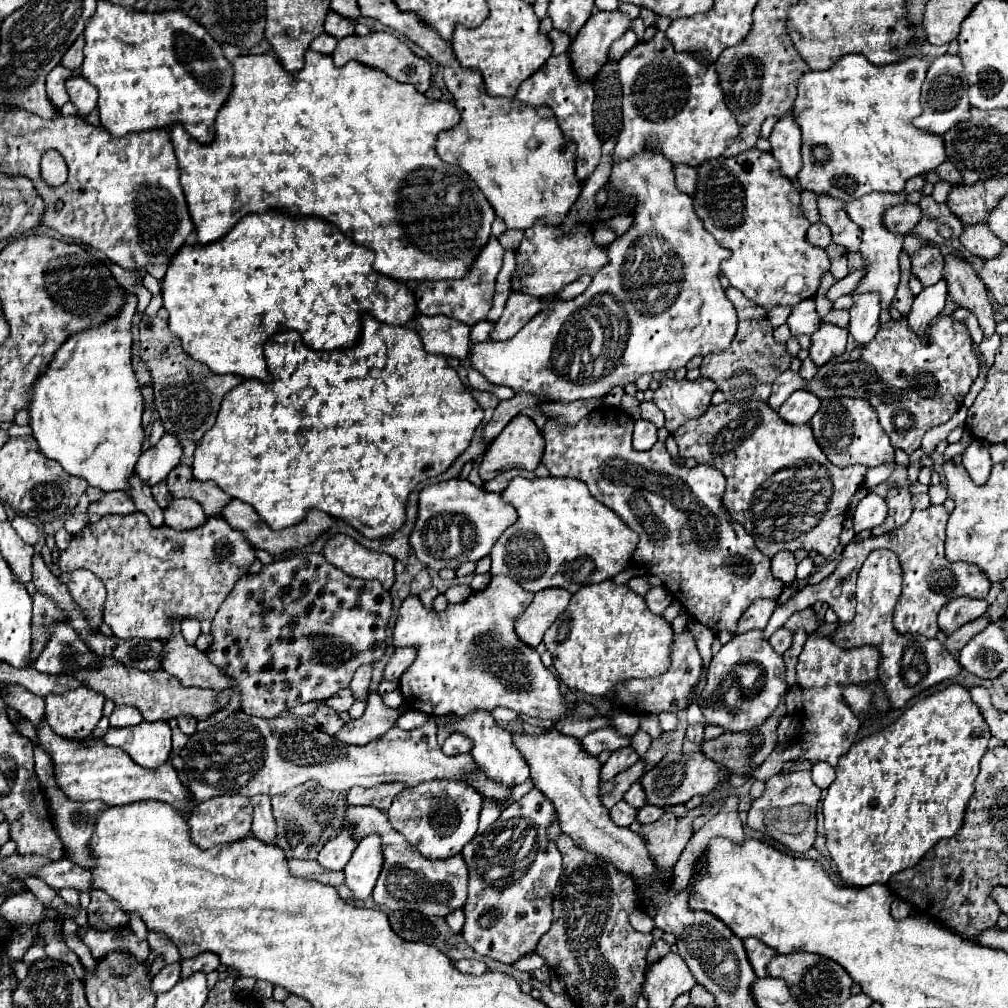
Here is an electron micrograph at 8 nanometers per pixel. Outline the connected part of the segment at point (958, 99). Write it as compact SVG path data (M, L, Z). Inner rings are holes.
M942 55L934 59L930 65L924 85L922 85L922 115L912 121L914 127L934 133L934 135L944 135L950 127L964 123L970 117L970 103L968 103L968 81L964 75L964 65L958 55Z

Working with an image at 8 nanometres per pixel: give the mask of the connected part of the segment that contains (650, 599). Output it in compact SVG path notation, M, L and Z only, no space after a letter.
M660 585L660 587L650 587L650 591L644 595L644 601L646 601L646 605L648 605L650 611L662 615L664 609L670 605L672 595L670 595L668 589L662 587L662 585Z

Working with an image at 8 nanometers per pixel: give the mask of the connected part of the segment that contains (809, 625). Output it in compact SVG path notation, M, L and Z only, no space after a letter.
M804 609L804 611L800 611L800 613L794 613L788 621L786 621L786 625L784 625L784 629L788 629L788 631L796 631L796 629L806 629L808 633L812 633L812 631L816 631L816 627L818 627L818 619L816 619L816 613L812 611L812 609Z

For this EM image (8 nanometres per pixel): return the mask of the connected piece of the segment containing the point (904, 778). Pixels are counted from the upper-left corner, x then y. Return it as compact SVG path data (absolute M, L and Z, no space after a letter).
M950 683L942 691L916 701L892 725L852 745L850 751L840 757L836 779L826 789L822 801L828 839L826 849L836 863L842 881L854 887L886 883L890 875L914 867L938 839L956 835L990 737L992 733L988 731L980 709L972 703L968 689Z

